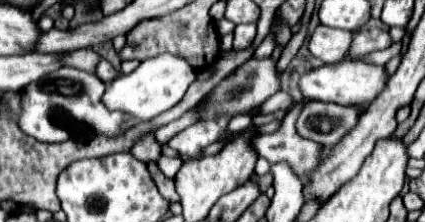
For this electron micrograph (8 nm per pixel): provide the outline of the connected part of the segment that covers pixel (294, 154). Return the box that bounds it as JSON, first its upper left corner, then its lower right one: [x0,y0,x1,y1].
[251,99,321,178]

